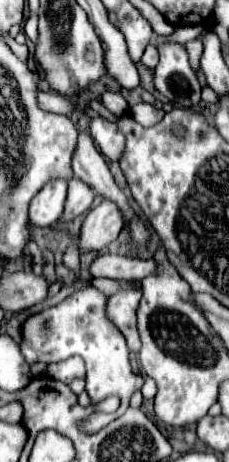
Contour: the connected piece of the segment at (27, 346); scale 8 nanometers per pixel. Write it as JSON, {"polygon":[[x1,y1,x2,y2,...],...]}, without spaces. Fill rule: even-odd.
{"polygon":[[86,286,86,288,80,288,78,292,74,292,64,302,60,302,52,308,44,308,42,312,30,314,24,320,24,324,20,326,20,350,30,366,36,364,36,360,50,364,50,362,66,360,70,356,82,356,82,360,86,364,86,372,88,372,86,380,96,382,90,388,92,398,104,398,108,394,120,396,120,408,116,412,90,414,84,420,84,424,78,426,86,434,98,432,106,424,110,424,112,420,122,416,128,408,130,396,136,390,140,390,140,386,142,386,142,378,132,374,126,340,120,334,120,330,110,322,110,318,106,314,106,304,108,304,108,298,102,292,98,292,92,286],[98,374,100,374,100,378,98,378]]}

